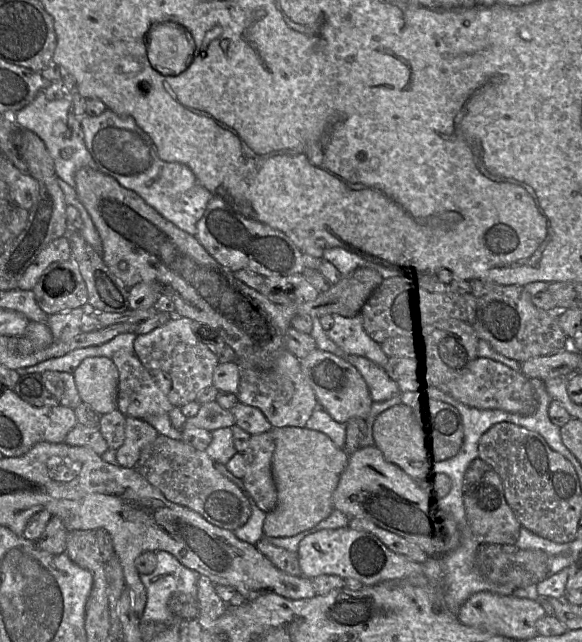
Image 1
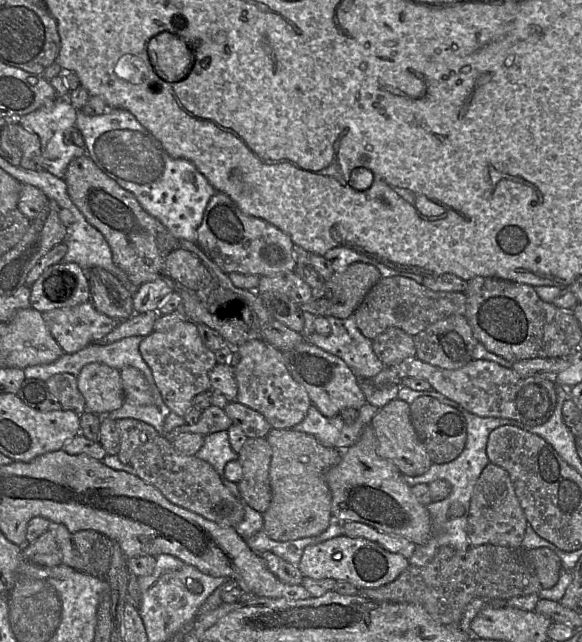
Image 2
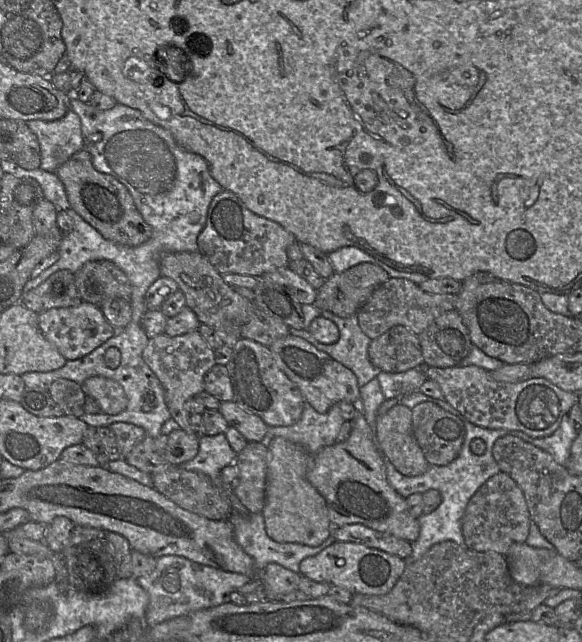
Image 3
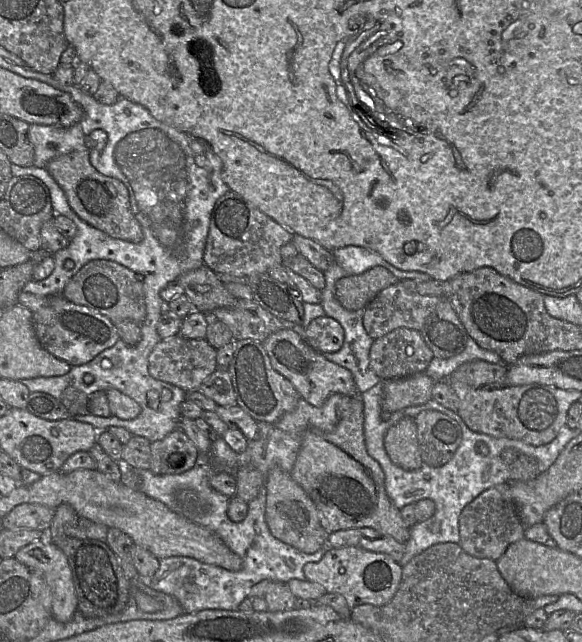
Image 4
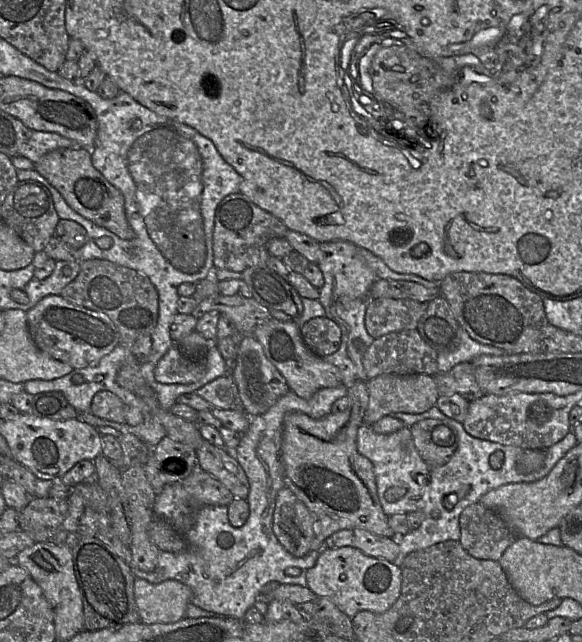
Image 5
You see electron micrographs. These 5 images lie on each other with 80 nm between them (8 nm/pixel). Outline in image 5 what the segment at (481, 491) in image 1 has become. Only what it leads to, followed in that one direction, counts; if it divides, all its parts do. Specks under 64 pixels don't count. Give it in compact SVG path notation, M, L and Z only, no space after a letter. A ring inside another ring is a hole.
M480 502L463 510L460 529L461 545L477 559L499 562L505 550L517 539L503 519Z

